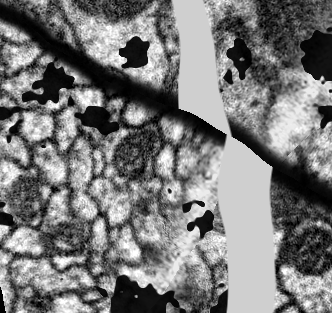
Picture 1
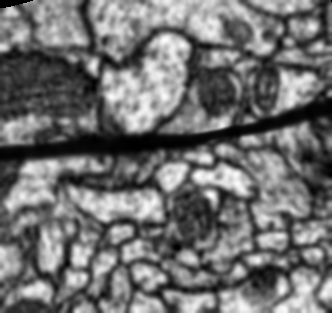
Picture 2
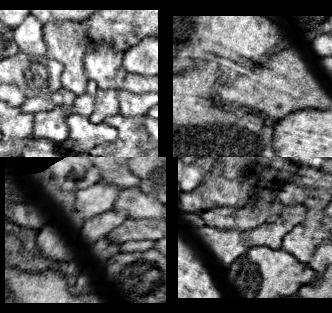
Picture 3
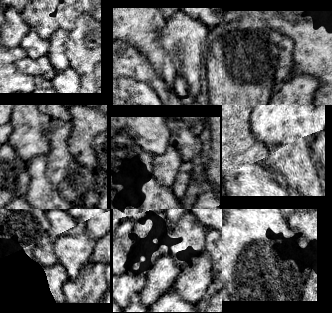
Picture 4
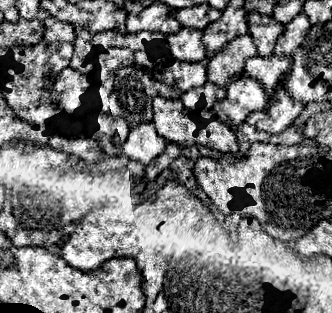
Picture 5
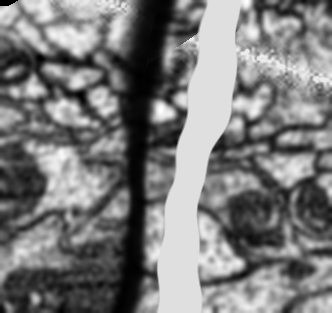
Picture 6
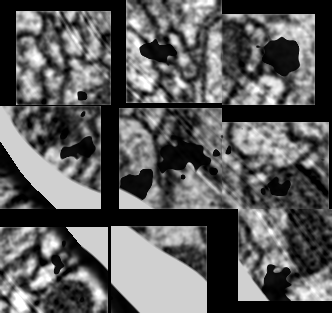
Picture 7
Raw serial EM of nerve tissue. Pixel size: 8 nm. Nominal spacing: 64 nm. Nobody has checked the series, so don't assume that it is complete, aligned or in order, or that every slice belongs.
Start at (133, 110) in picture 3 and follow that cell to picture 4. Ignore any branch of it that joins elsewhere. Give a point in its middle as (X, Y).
(12, 31)

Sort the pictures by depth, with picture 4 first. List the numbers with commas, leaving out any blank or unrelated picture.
4, 7, 5, 2, 6, 3, 1

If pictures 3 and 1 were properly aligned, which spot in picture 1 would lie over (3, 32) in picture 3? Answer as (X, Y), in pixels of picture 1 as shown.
(17, 216)

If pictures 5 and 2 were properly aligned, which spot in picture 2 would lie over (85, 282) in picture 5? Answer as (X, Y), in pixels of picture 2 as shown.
(161, 19)

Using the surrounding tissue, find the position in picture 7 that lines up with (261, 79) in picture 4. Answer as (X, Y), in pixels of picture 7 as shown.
(228, 68)

